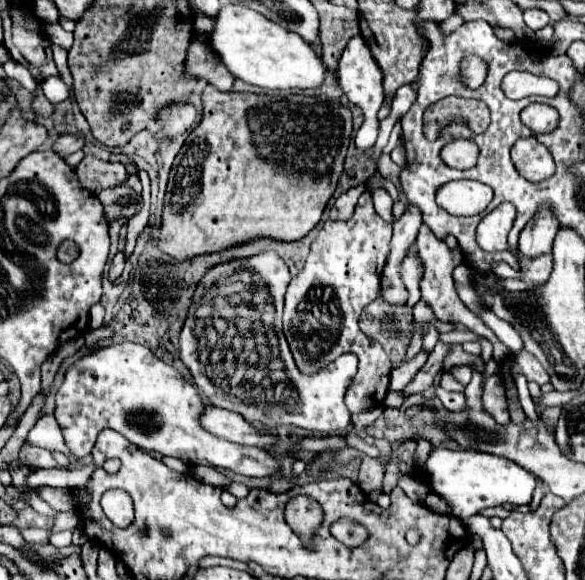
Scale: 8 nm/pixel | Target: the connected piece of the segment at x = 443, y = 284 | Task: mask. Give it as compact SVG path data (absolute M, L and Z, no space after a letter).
M422 225L420 231L418 231L416 249L418 249L420 259L422 259L424 265L426 265L426 271L424 271L424 277L422 277L422 283L420 283L422 299L430 305L434 317L436 317L438 321L442 321L442 323L464 323L464 325L466 325L470 331L474 331L476 335L488 337L493 345L493 358L498 363L501 363L510 355L510 350L503 343L500 343L496 335L460 301L460 297L458 297L458 293L456 293L454 281L452 281L452 269L454 269L458 263L462 263L462 251L452 253L444 241L438 241L438 239L434 237L434 233L430 233L430 229L426 229L426 225Z

